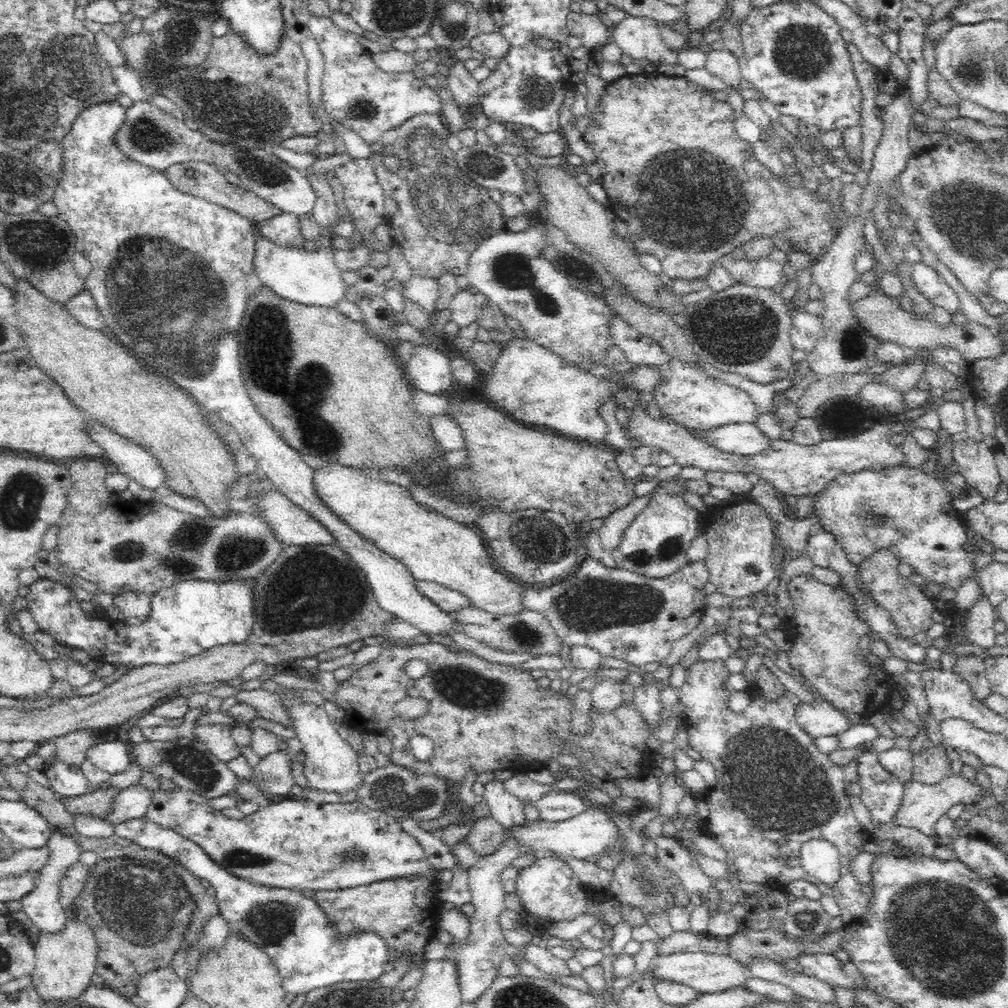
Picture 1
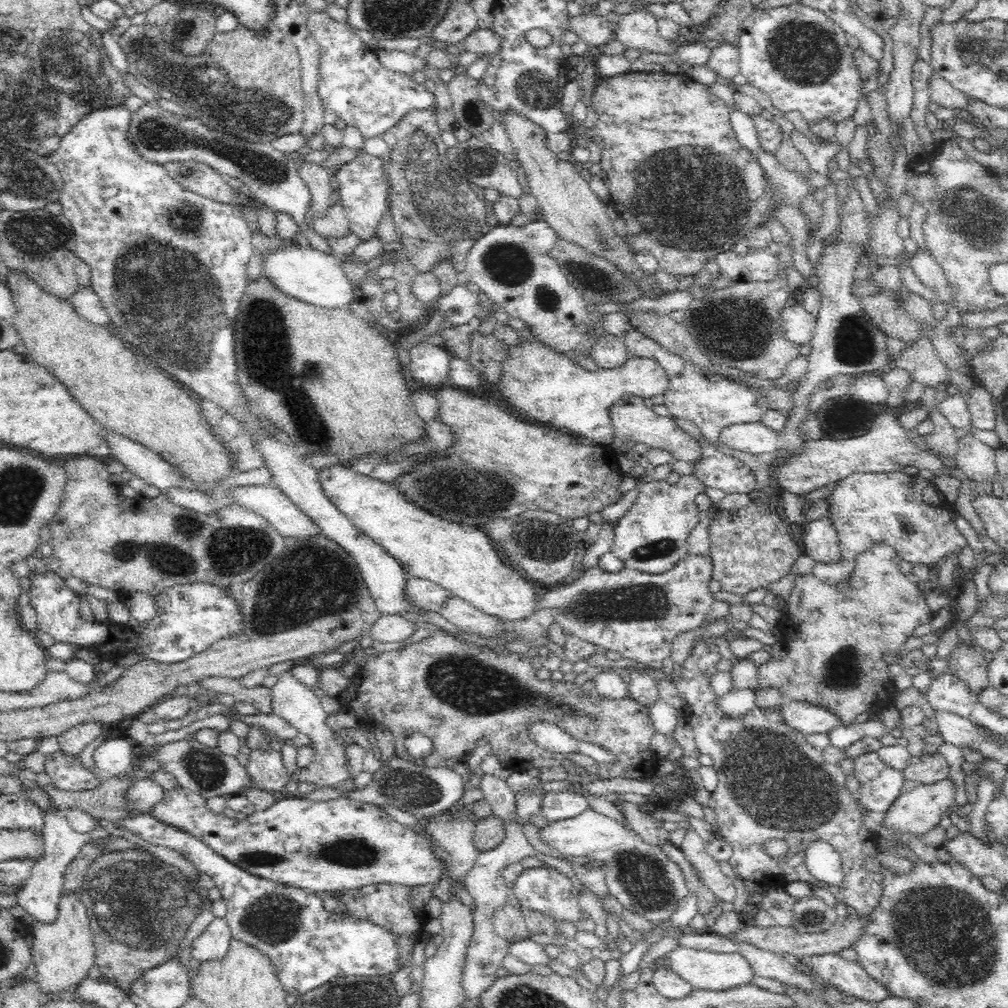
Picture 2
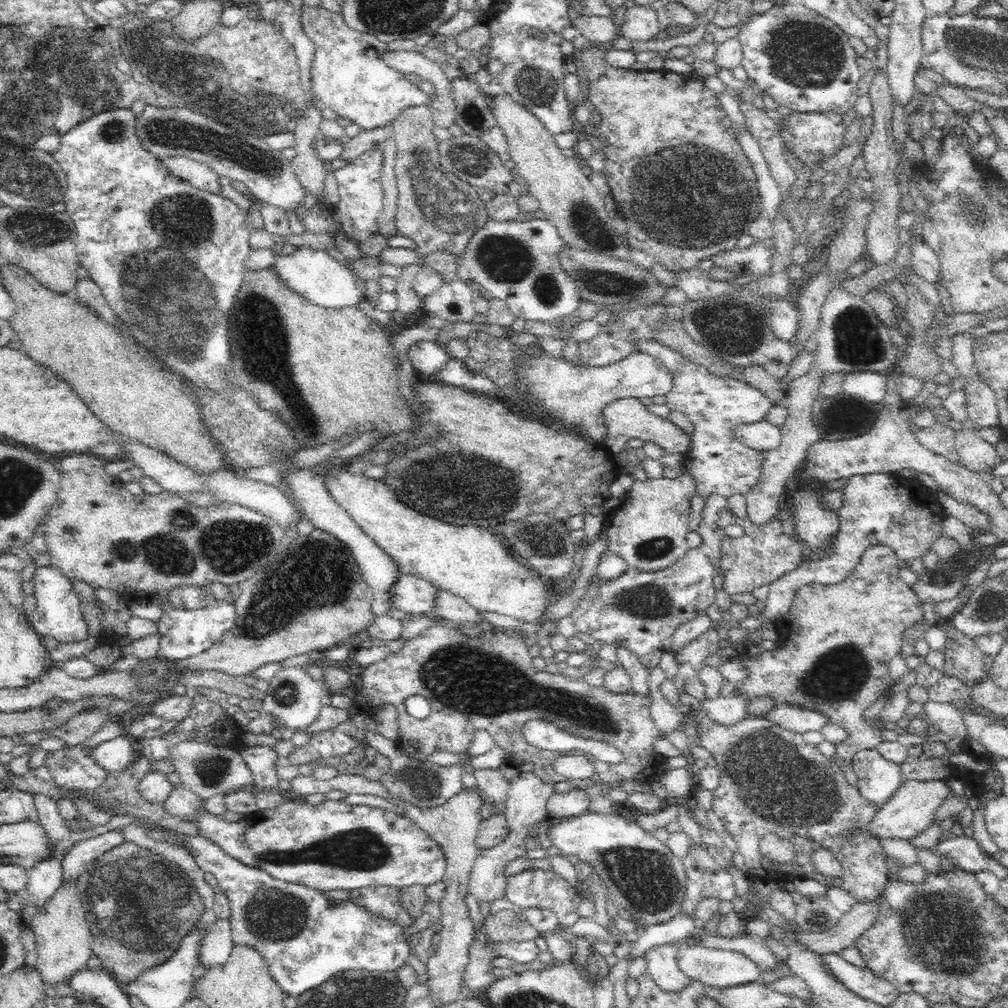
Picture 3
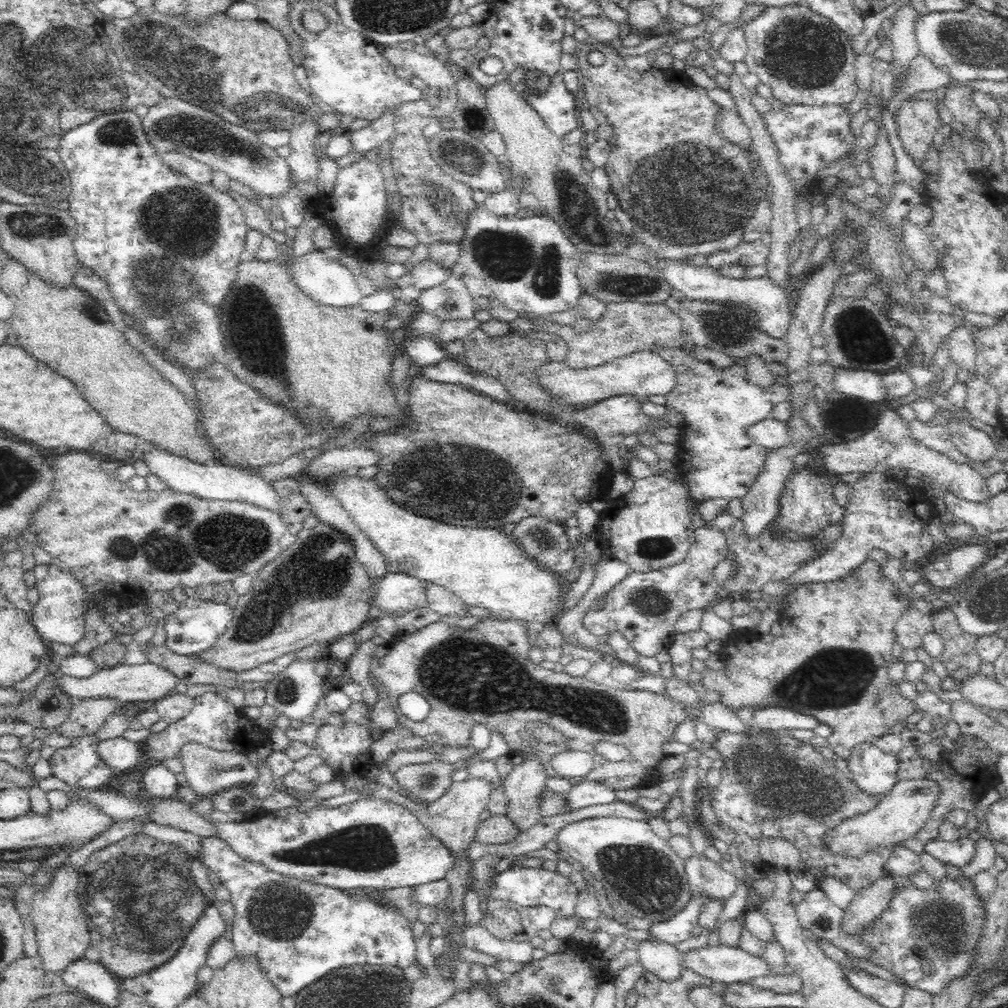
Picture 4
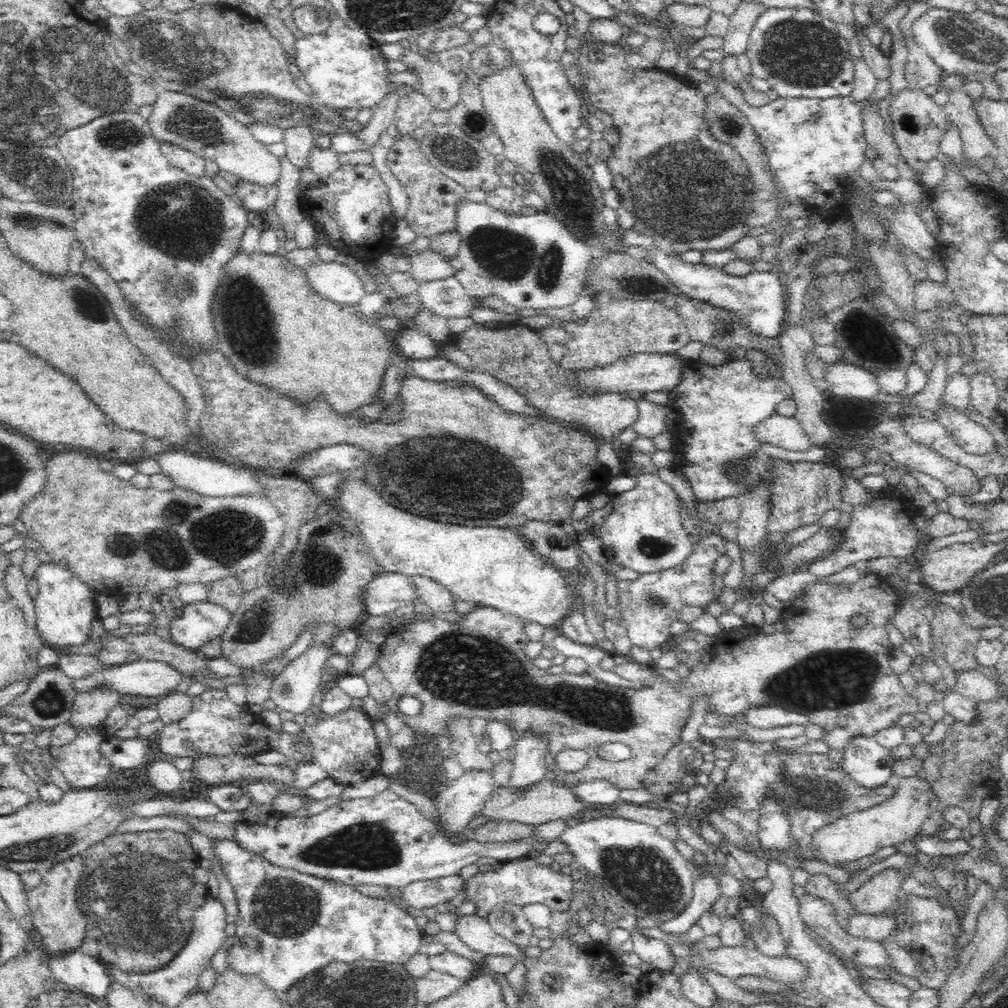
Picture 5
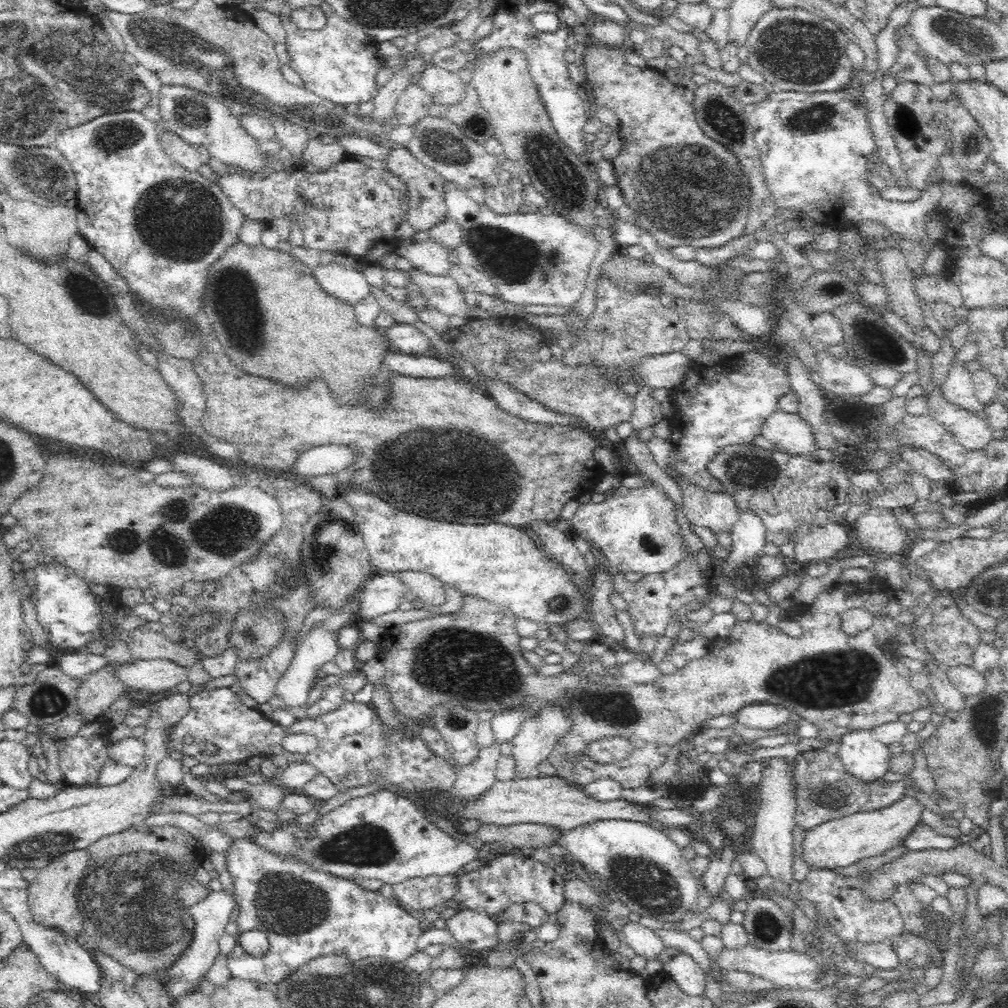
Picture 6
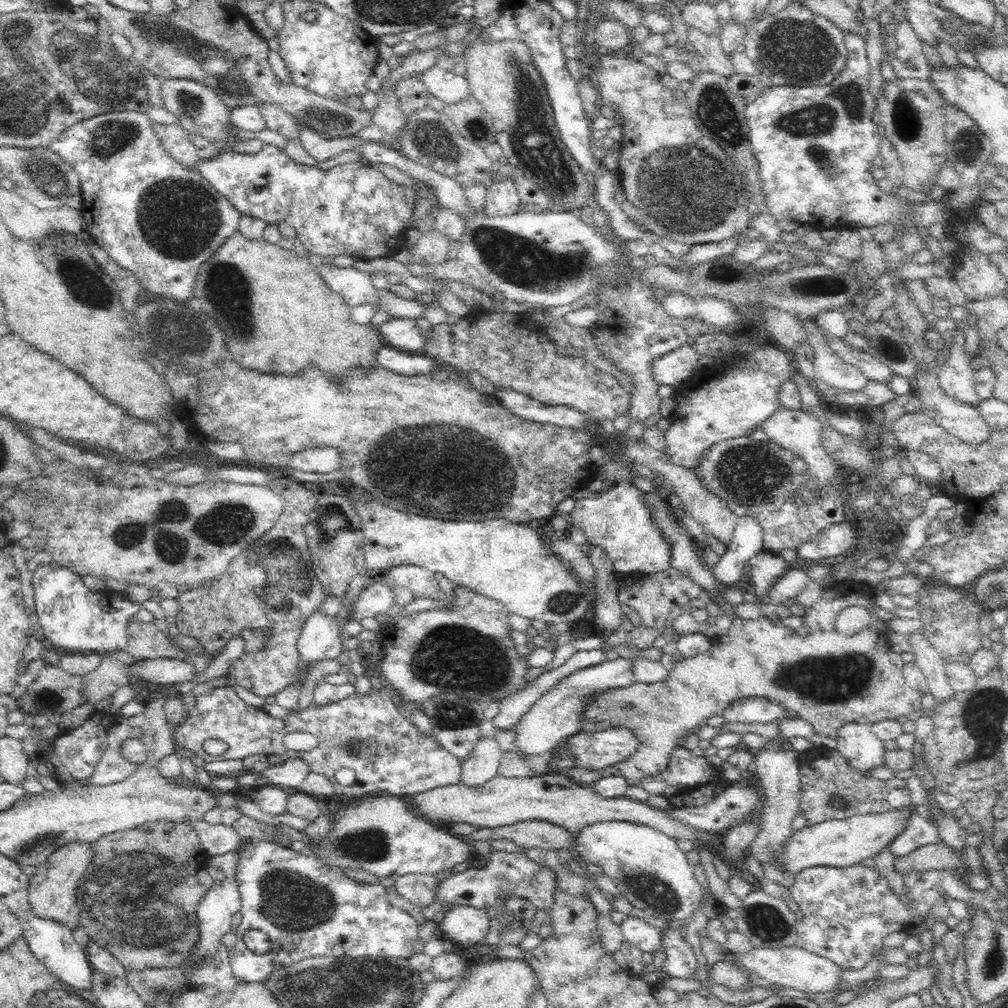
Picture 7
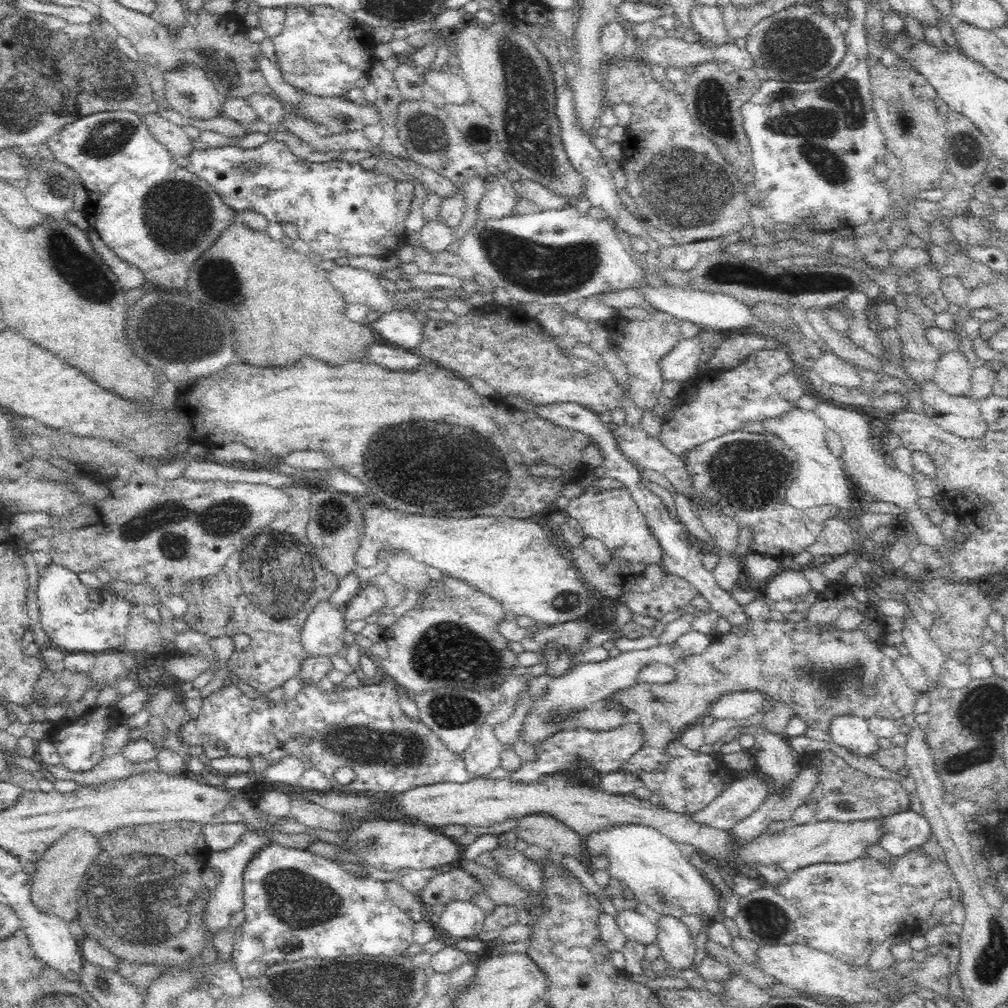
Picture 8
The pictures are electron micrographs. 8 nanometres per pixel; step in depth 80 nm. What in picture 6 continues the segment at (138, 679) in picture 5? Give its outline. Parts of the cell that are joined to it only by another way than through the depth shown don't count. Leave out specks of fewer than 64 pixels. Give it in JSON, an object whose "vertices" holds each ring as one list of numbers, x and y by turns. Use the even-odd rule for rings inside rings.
{"vertices":[[134,660,117,665,116,675,125,690,146,690,150,694,170,690,188,680,188,669,170,660]]}

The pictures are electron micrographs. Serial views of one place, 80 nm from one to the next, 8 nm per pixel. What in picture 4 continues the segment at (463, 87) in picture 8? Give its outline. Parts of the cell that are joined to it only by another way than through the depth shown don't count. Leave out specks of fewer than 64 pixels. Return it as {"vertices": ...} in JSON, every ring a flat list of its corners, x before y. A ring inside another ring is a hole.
{"vertices":[[390,45,386,46,382,55,392,66,410,70,424,81,423,98,432,105,434,120,450,120,452,112,457,107,457,78,452,78,442,58]]}

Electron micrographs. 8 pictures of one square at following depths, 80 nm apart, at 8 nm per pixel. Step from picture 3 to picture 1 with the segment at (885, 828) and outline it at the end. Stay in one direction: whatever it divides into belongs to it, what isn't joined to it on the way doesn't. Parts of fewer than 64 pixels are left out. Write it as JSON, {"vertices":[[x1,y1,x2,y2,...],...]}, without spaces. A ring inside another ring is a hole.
{"vertices":[[950,774,936,784,921,784,920,782,910,781,904,788,902,804,898,812,894,814,892,824,894,826,906,826,906,828,916,828,926,836,934,836,934,825,942,816,956,804,979,805,982,803,982,792,984,789,978,783,970,782,962,776]]}

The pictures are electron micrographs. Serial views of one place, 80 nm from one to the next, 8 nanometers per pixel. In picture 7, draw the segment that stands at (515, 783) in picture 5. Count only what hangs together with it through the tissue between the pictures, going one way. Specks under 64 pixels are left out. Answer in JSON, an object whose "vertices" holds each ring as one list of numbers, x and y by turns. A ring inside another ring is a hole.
{"vertices":[[618,657,615,660,608,660,581,668,572,674,561,678,548,692,545,692,533,705,525,716,518,723,516,732,516,748,514,751,521,760,527,762,529,756,544,755,545,752,552,752,558,743,566,738,580,732,582,712,588,708,590,700,604,690,612,688,624,688,634,683,632,678,632,664,635,658]]}

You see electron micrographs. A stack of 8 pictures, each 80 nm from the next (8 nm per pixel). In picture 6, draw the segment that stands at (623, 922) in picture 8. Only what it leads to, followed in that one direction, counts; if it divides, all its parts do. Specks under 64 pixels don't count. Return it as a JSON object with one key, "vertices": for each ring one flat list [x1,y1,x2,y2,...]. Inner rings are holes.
{"vertices":[[630,921,620,929,635,952,648,960,656,960,656,956,666,947,655,930,642,925,639,921]]}

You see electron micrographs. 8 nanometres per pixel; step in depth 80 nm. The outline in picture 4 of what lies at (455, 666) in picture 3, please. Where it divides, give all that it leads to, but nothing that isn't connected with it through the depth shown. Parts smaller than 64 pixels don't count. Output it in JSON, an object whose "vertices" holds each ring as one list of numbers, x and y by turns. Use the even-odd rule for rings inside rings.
{"vertices":[[489,615,479,618,472,629,462,629,442,621,434,621,414,633,402,634,388,642,387,653,380,658,373,657,369,680,373,688,386,687,386,695,396,709,399,724,429,743,442,744,444,748,466,748,470,744,472,728,476,723,482,723,491,732,502,734,512,750,512,758,519,759,521,754,539,756,550,778,556,776,551,764,552,758,566,750,578,750,588,752,596,763,586,777,589,781,606,784,616,791,654,786,646,779,648,770,658,767,663,761,665,756,661,752,662,746,666,742,674,741,674,730,686,720,687,709,684,703,680,704,680,701,675,701,668,695,647,690,622,689,609,682,597,684,587,680,586,677,570,676,562,669,548,670,540,667,528,658,526,652,530,648,529,642,525,623,518,619,503,620],[408,693,421,694,431,706,428,717,422,722,410,720,398,708,398,698],[529,721,549,724,552,729,562,733,569,742,560,744,538,742,526,729],[596,741,622,745,630,750,630,757,620,763,609,763,595,751]]}

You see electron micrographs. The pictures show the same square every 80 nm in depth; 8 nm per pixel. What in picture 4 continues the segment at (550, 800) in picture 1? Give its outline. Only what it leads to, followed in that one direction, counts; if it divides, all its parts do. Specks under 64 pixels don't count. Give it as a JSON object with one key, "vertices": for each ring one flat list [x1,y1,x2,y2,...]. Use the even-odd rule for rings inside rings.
{"vertices":[[587,778,574,781,571,790,564,794,567,804,567,812,576,812,582,808,598,804,611,804,617,802,616,790,609,788,606,784,589,781]]}

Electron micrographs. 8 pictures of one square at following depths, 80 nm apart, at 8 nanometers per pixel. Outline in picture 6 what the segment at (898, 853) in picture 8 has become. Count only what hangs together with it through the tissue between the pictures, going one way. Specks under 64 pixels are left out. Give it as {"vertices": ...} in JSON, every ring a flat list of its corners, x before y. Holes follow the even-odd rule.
{"vertices":[[920,821,900,843,905,846,906,850,910,851,948,850,960,845,956,838,938,834,923,821]]}

